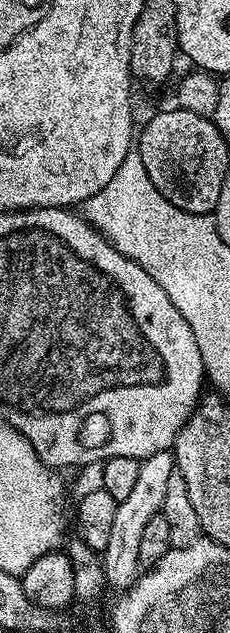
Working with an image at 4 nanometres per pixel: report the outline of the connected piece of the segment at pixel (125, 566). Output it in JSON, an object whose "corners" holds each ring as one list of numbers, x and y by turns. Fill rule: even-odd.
{"corners":[[169,451,154,453,152,456,141,461,139,477,135,481,127,499,119,502,116,515,112,523,112,533,108,539,108,548,101,551,102,571,106,574,106,581,111,587,115,586,115,591,121,592,127,590,137,579,140,573,138,561,140,560,140,539,144,533,144,528,152,516,158,514,162,509,164,502,165,489,168,488,168,479,172,473,175,473,176,467,173,455]]}

